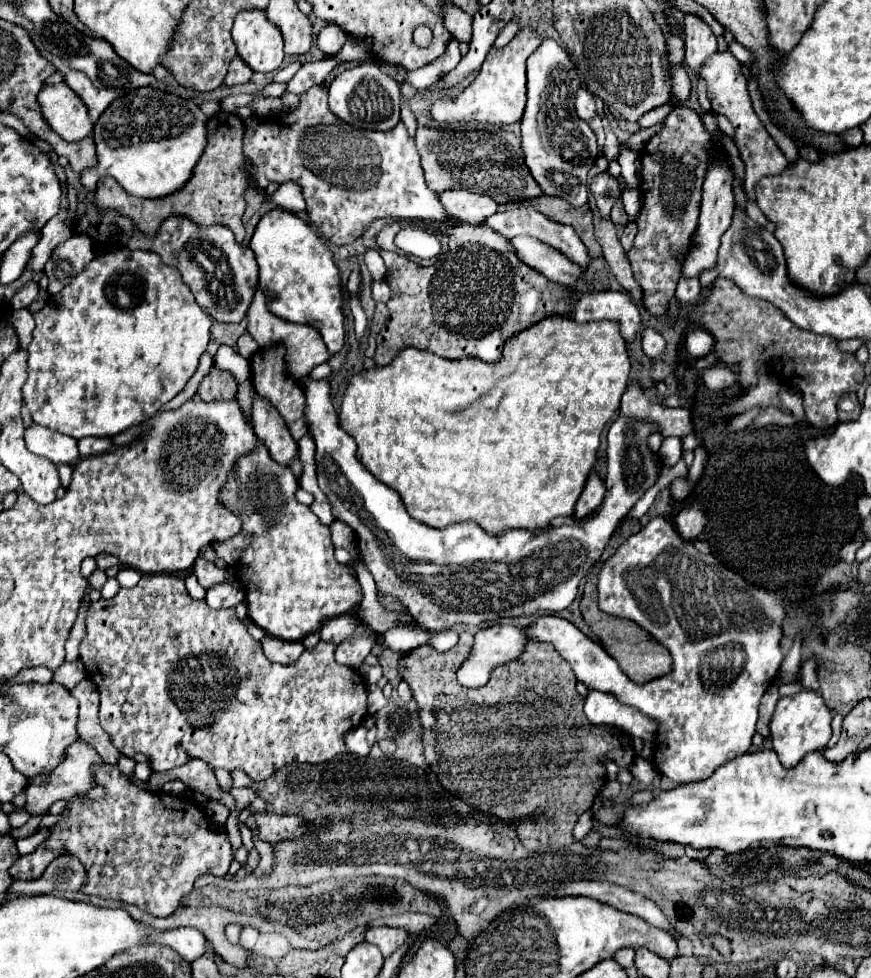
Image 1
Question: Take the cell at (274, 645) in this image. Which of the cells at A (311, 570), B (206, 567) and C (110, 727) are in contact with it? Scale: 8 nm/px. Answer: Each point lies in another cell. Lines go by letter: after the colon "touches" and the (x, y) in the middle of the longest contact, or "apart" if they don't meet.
A: touches (283, 639)
B: apart
C: touches (278, 662)

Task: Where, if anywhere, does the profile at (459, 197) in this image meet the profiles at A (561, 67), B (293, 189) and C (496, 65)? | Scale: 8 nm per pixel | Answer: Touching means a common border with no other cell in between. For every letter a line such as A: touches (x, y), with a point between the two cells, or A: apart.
A: apart
B: apart
C: apart

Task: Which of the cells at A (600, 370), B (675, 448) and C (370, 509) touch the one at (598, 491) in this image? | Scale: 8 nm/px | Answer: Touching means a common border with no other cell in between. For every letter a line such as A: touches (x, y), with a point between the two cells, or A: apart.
A: touches (582, 490)
B: apart
C: touches (597, 509)

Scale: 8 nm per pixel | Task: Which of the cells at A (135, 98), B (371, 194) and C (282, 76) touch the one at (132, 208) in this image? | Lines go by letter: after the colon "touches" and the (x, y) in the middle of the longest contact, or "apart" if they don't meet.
A: touches (157, 197)
B: touches (245, 157)
C: apart

